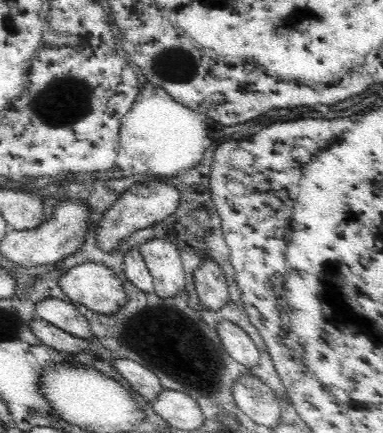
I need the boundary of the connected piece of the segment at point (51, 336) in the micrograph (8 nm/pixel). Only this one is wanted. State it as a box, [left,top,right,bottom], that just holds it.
[29,317,89,356]

